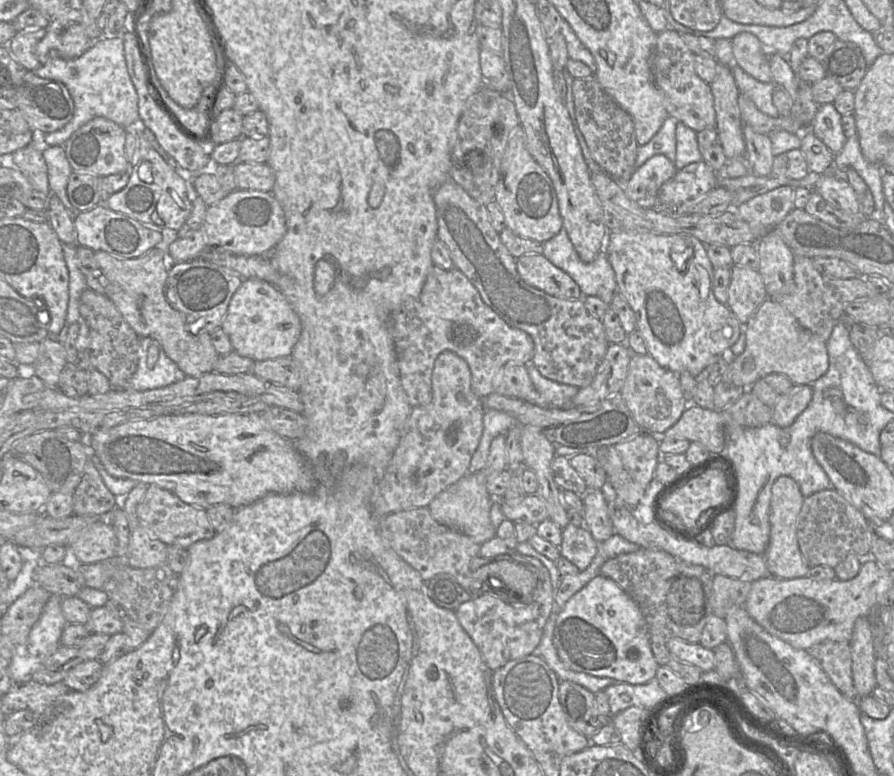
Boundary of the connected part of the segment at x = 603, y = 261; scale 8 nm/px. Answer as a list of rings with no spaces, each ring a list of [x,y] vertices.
[[[564,229],[543,242],[542,255],[569,275],[578,284],[583,296],[595,296],[609,303],[617,293],[615,273],[606,253],[600,252],[593,261],[583,262]]]

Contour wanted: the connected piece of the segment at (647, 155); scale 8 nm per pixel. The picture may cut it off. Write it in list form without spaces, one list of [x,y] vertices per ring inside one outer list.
[[[667,117],[651,140],[643,146],[639,146],[634,169],[639,168],[654,155],[664,155],[674,162],[676,156],[675,132],[678,123],[676,119]]]

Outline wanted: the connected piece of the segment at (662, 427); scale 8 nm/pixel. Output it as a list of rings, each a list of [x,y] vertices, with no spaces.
[[[648,353],[632,356],[628,374],[619,395],[623,397],[634,420],[643,430],[642,432],[652,434],[662,434],[673,426],[690,404],[678,373],[662,367]]]

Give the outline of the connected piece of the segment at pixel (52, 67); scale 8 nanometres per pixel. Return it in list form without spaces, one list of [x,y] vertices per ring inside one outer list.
[[[122,37],[100,38],[78,58],[51,58],[32,72],[38,77],[63,83],[74,102],[71,121],[58,131],[42,134],[46,145],[62,146],[80,127],[96,117],[107,118],[122,127],[139,123],[138,94],[127,70]]]

